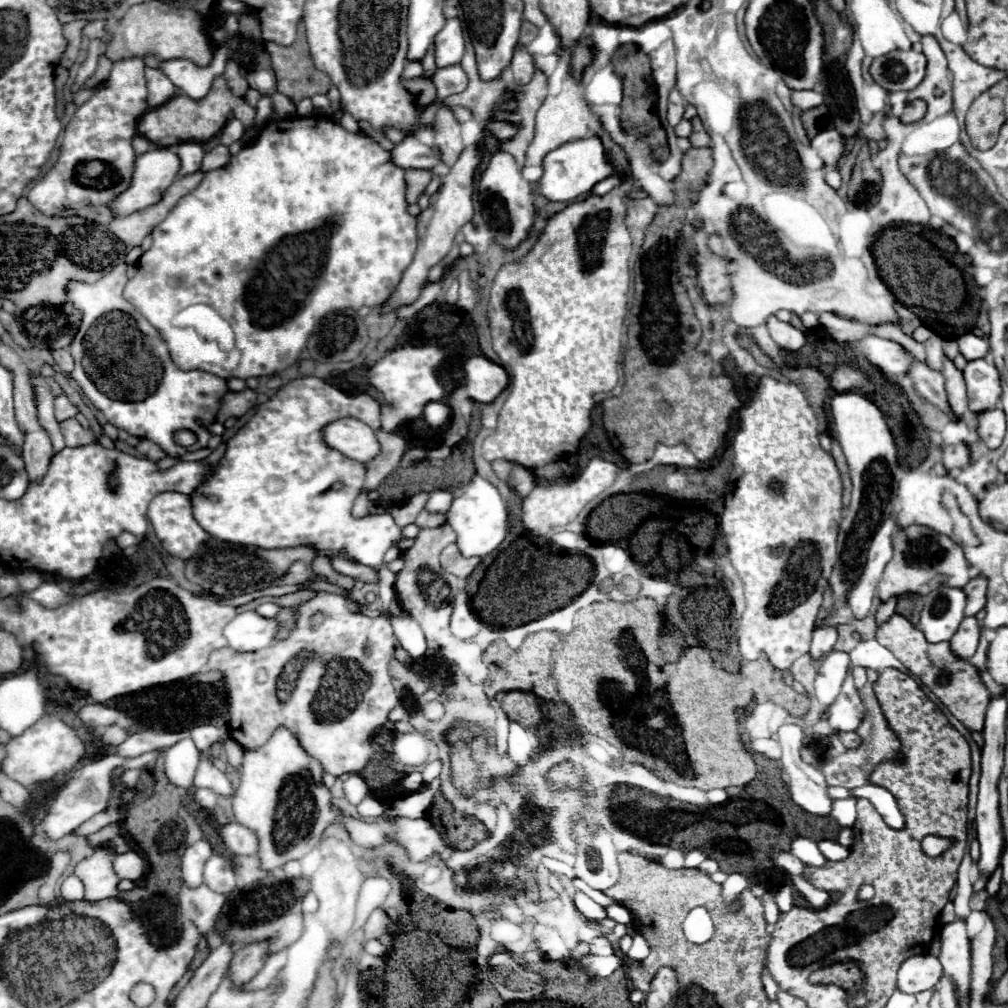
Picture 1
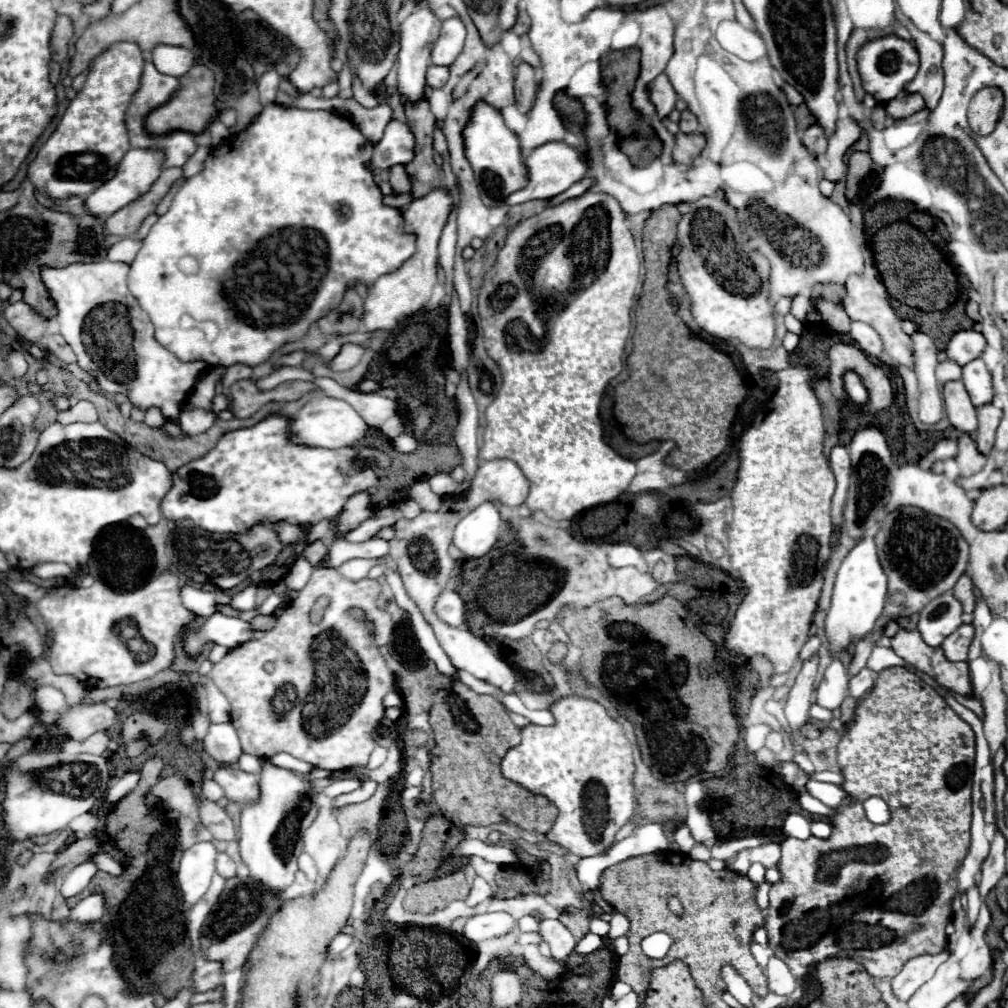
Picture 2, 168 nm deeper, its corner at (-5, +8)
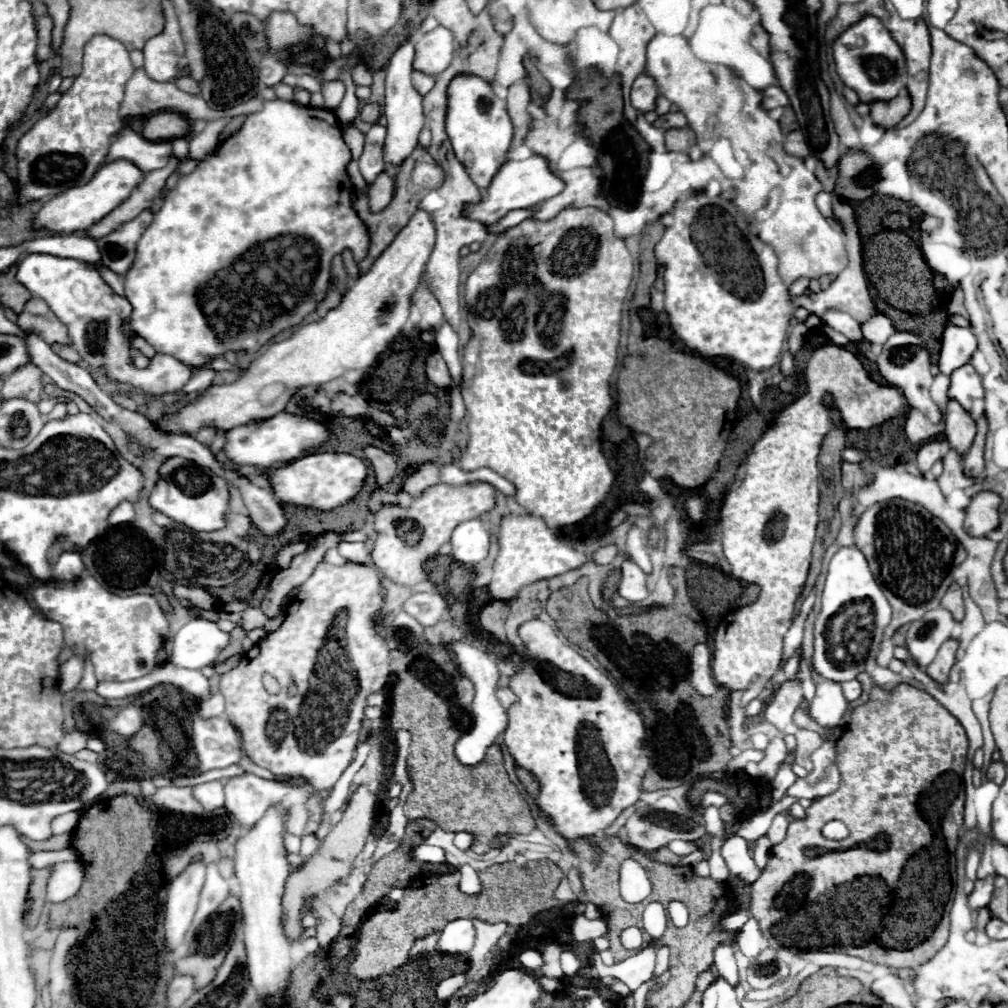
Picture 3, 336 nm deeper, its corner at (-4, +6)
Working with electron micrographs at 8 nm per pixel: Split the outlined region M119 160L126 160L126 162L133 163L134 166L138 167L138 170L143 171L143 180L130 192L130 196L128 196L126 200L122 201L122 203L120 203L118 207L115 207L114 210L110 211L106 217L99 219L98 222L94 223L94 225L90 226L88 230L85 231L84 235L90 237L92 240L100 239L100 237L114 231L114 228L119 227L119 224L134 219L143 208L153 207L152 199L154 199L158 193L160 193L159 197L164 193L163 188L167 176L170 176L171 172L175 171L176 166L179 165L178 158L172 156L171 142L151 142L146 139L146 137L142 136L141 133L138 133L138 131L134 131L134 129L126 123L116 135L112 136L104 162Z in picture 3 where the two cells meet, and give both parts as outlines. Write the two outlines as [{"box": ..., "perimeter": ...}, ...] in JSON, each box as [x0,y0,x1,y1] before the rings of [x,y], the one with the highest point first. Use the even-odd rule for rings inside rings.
[{"box":[104,123,172,174],"perimeter":[[[125,123],[112,136],[104,162],[126,160],[146,174],[166,166],[172,157],[171,142],[151,142]]]},{"box":[84,157,178,240],"perimeter":[[[172,157],[166,166],[155,169],[155,171],[147,171],[143,175],[142,182],[130,192],[130,196],[122,201],[118,207],[110,211],[106,217],[99,219],[98,222],[90,226],[84,235],[90,237],[92,240],[100,239],[100,237],[114,231],[114,228],[119,227],[119,224],[134,219],[143,208],[153,207],[152,199],[158,193],[160,193],[159,197],[164,193],[163,188],[166,183],[166,178],[170,176],[171,172],[175,171],[178,165],[178,158]]]}]

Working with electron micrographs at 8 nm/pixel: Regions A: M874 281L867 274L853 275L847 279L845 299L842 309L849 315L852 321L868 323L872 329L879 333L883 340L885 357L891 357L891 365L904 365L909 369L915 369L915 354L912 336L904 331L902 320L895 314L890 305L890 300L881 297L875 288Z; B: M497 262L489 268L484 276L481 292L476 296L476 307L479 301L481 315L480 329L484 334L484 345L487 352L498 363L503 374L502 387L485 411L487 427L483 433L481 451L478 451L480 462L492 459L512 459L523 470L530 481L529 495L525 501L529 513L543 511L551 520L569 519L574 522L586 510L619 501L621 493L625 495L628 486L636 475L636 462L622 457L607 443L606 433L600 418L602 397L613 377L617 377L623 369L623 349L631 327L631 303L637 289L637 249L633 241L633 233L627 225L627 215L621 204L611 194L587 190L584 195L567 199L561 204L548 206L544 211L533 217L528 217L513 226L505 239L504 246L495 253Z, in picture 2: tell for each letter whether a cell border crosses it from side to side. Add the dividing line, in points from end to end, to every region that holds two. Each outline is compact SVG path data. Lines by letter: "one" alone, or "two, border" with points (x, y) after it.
A: one
B: one

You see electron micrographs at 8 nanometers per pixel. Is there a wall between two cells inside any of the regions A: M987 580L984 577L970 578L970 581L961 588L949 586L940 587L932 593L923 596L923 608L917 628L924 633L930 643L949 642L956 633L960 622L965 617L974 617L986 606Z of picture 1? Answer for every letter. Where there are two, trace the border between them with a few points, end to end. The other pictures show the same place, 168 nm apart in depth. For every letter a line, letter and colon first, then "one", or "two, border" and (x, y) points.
A: two, border (961, 587), (965, 594), (963, 610), (965, 616)

